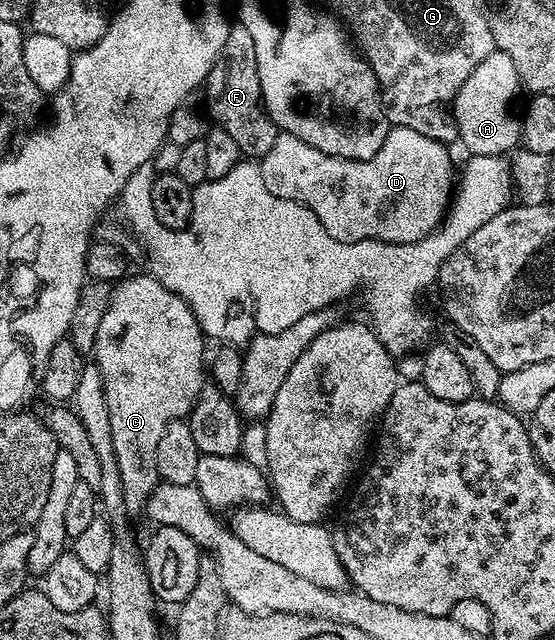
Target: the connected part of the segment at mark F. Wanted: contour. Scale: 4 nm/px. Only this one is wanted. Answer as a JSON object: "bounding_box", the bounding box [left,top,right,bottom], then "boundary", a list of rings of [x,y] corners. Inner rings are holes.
{"bounding_box":[204,26,279,161],"boundary":[[[230,26],[227,41],[205,78],[204,91],[205,103],[209,106],[208,118],[234,139],[242,156],[257,161],[267,153],[267,149],[271,149],[271,145],[275,145],[279,129],[265,108],[265,99],[261,96],[259,65],[255,61],[255,41],[251,41],[251,33],[247,33],[245,27]]]}

